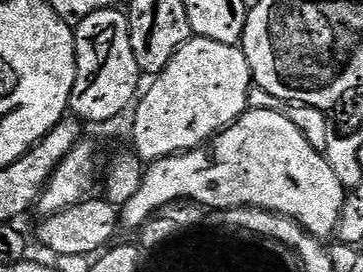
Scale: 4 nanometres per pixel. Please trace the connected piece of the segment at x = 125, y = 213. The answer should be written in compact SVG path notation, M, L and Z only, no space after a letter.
M253 106L234 124L218 132L201 147L152 161L144 169L135 198L131 198L131 202L120 209L119 220L124 227L126 224L129 228L140 229L154 219L162 208L178 202L203 204L207 208L262 208L291 218L318 240L325 242L329 235L332 237L336 233L346 195L346 188L340 184L325 156L317 152L307 138L303 138L299 126L295 126L295 122L291 122L284 111L268 106Z

